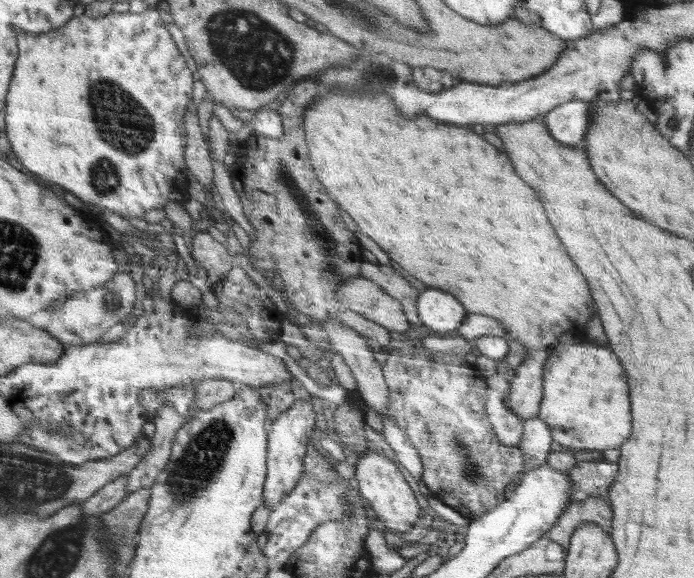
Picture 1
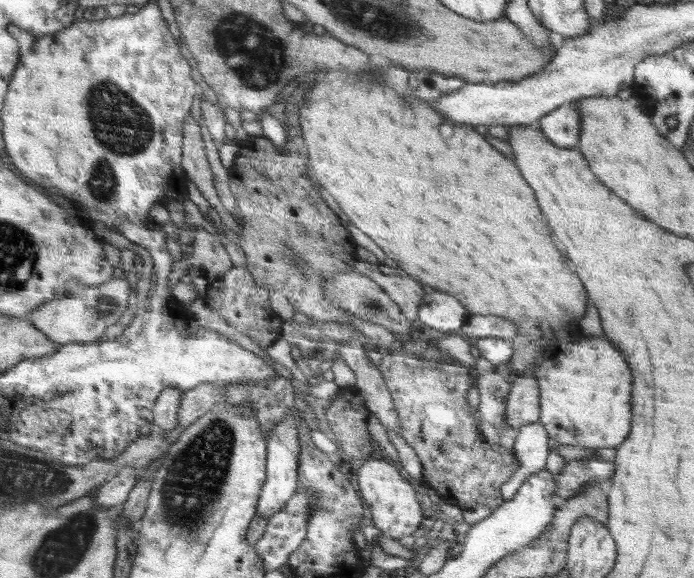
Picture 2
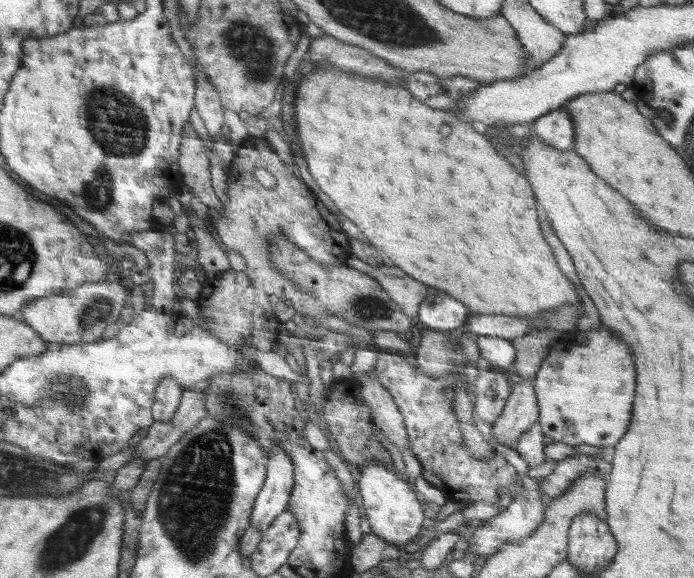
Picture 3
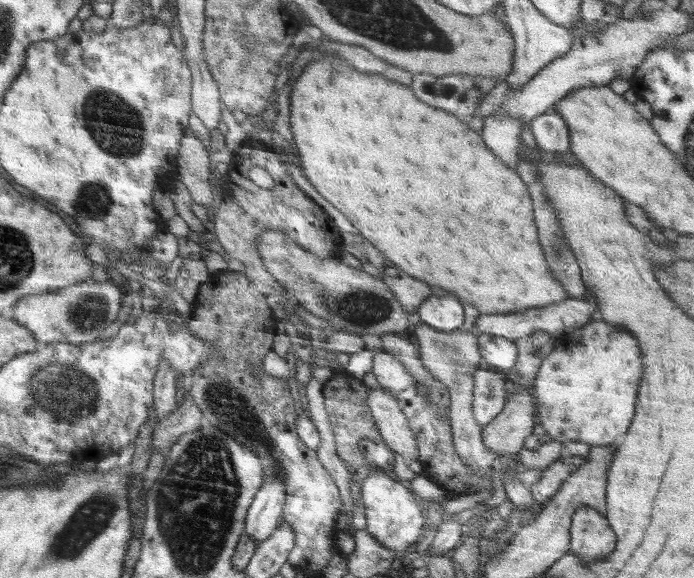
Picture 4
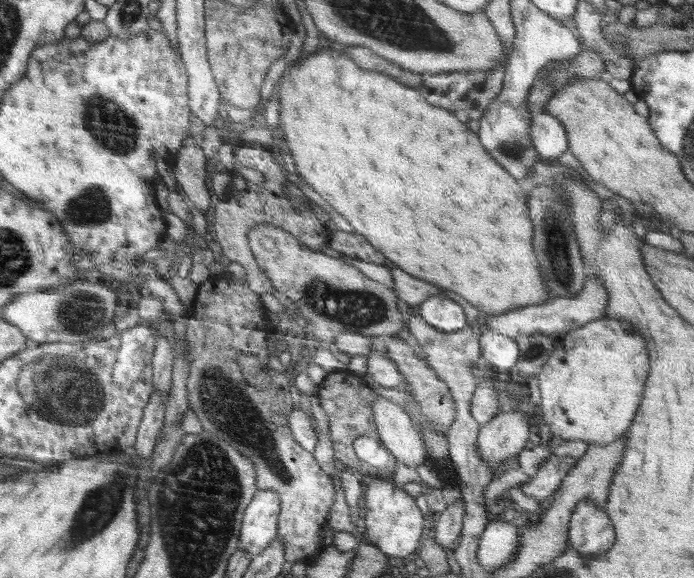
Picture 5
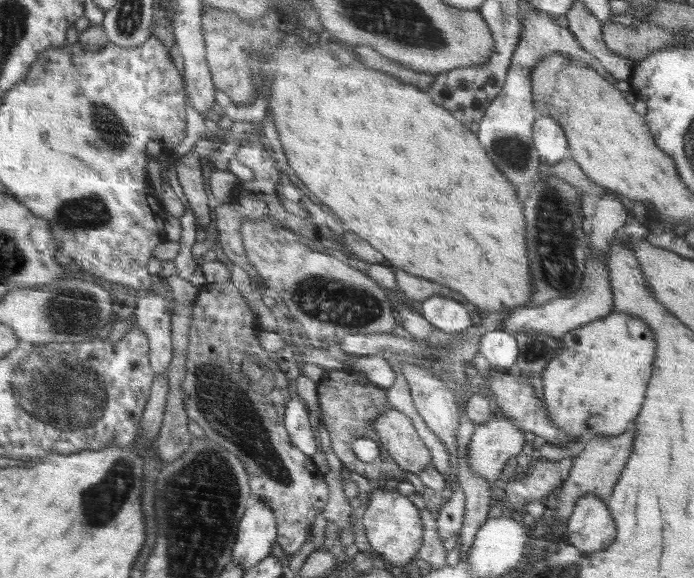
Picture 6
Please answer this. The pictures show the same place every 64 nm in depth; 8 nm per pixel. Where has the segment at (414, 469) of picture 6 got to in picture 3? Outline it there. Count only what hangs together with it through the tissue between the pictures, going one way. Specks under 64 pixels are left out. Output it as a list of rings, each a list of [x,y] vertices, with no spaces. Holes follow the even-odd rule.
[[[366,371],[356,378],[358,384],[362,384],[362,396],[366,404],[373,409],[374,424],[378,430],[399,450],[409,448],[409,439],[404,427],[404,418],[394,402],[392,395],[380,384],[374,371]]]

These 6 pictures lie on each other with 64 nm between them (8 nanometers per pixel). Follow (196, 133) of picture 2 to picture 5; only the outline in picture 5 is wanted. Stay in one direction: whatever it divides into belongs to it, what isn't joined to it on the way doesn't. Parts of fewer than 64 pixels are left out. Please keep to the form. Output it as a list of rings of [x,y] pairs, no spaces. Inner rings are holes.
[[[186,137],[186,147],[178,151],[178,158],[171,165],[177,184],[184,190],[204,216],[210,208],[210,192],[206,188],[206,154],[200,148],[200,140]]]

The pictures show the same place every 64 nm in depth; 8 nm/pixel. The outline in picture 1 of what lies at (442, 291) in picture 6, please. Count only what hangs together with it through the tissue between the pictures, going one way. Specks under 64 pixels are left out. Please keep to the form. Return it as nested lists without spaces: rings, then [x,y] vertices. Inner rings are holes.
[[[364,261],[361,264],[360,275],[381,285],[388,295],[400,301],[402,311],[406,312],[406,316],[414,326],[419,327],[423,325],[419,319],[416,306],[420,292],[403,275],[400,275],[400,273],[397,273],[390,267],[368,261]]]

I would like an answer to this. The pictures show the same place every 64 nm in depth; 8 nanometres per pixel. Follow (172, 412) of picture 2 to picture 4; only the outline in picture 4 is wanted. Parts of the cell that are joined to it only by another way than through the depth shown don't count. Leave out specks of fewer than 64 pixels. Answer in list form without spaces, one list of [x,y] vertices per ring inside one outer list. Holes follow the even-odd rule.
[[[162,360],[154,376],[151,410],[160,417],[167,417],[176,408],[176,396],[178,396],[176,392],[178,392],[178,385],[176,385],[175,372]]]

